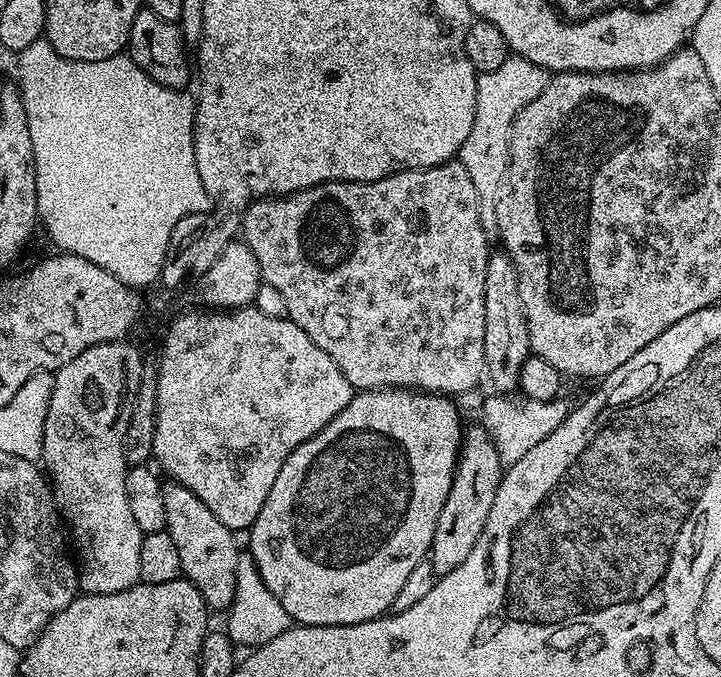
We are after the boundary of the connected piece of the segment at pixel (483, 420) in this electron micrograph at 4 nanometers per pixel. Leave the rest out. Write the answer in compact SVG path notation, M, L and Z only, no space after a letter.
M504 394L491 395L485 398L484 405L480 408L478 420L485 431L488 432L489 438L493 440L504 466L518 462L523 456L530 454L530 450L534 450L534 446L538 446L538 442L542 442L542 438L546 438L550 434L554 434L554 430L558 430L558 426L568 417L570 411L570 404L567 404L564 398L557 398L552 401L534 401L527 398L512 400L516 398L509 398Z

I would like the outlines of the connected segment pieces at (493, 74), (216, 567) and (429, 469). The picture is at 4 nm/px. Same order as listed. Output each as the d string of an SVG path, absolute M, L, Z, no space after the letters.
M512 54L498 70L481 72L476 77L476 109L474 110L474 126L470 126L470 134L466 142L462 142L458 159L470 174L470 182L474 182L474 194L480 196L478 214L482 222L482 230L488 241L492 242L500 235L498 230L498 210L496 199L504 186L508 174L510 158L510 134L514 126L514 118L542 90L546 90L550 73L548 69L530 62L526 58Z
M175 482L164 484L164 501L166 502L166 530L170 538L174 538L174 546L178 549L178 562L183 579L188 580L202 594L209 609L227 610L234 598L236 585L236 567L240 552L236 548L233 529L222 526L218 518L194 494L194 490L186 490L186 486Z
M373 388L371 390L357 391L353 395L352 401L346 406L346 410L338 413L314 438L302 442L302 446L295 448L286 458L286 462L282 462L282 470L278 470L278 478L274 478L274 486L270 486L270 494L266 494L266 502L262 502L262 510L258 510L258 518L253 522L250 531L247 533L247 536L249 535L249 545L247 544L247 547L250 549L254 562L258 566L258 574L262 576L262 582L266 582L266 590L270 590L270 594L274 594L274 598L278 598L278 602L282 602L282 606L286 606L286 614L290 614L297 625L329 624L330 626L338 626L345 622L375 620L377 616L385 615L386 606L391 605L392 599L398 598L398 590L402 586L402 582L406 582L406 578L410 578L410 570L414 570L414 566L418 566L418 562L422 562L429 555L435 524L438 522L442 506L446 503L447 495L450 494L452 477L456 473L457 461L460 458L462 425L460 426L460 412L452 404L455 403L449 397L437 396L430 392L418 392L407 388Z

